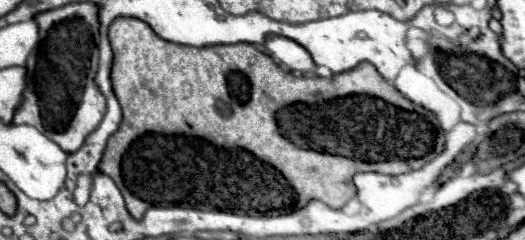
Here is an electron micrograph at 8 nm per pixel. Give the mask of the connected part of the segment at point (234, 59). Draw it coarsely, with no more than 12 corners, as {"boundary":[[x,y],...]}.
{"boundary":[[116,18],[98,170],[128,212],[342,208],[418,170],[434,114],[370,62]]}

